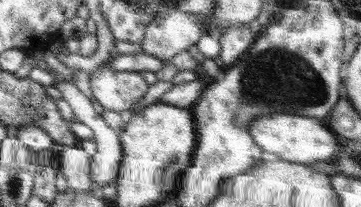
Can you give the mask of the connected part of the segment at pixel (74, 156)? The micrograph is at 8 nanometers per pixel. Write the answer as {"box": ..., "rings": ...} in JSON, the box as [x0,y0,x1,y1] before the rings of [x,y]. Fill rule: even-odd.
{"box":[59,145,94,191],"rings":[[[80,145],[59,148],[59,169],[74,191],[91,191],[94,180],[91,176],[91,157]]]}

